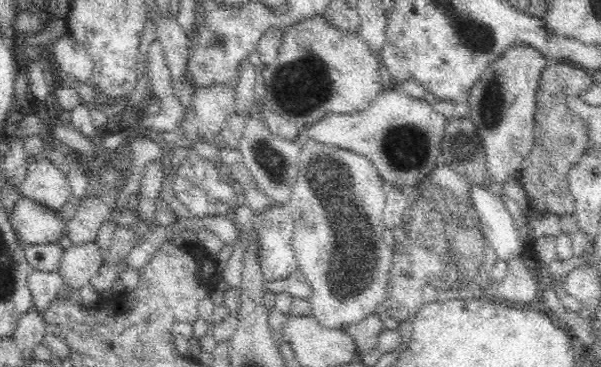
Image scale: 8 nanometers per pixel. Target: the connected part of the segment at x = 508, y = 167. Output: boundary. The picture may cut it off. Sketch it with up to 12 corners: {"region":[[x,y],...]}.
{"region":[[512,42],[467,91],[487,178],[532,150],[546,58]]}

